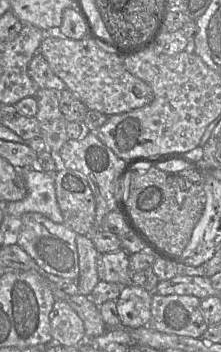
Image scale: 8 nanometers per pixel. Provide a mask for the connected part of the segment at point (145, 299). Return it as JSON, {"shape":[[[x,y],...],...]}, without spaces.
{"shape":[[[129,283],[117,299],[117,312],[121,325],[126,329],[147,326],[151,318],[152,293]]]}

